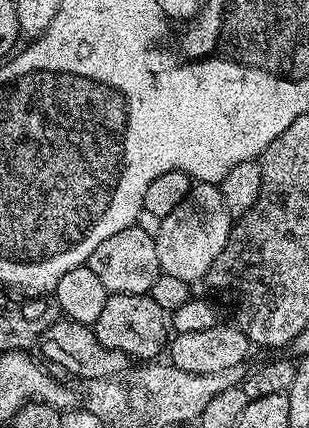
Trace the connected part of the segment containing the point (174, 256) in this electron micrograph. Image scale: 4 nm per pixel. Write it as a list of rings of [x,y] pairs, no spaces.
[[[194,183],[175,210],[161,218],[156,238],[162,273],[181,278],[189,285],[195,280],[204,281],[215,258],[223,254],[223,246],[227,246],[234,223],[234,217],[229,215],[223,202],[220,187],[215,184]]]

